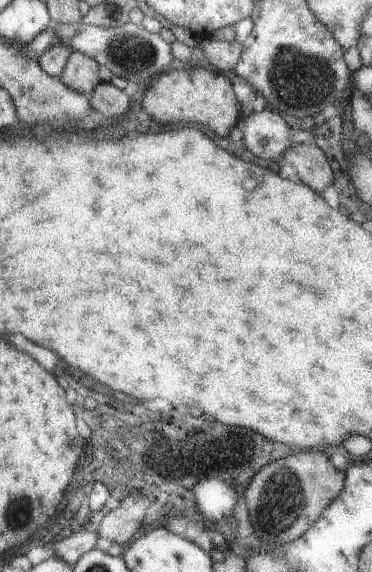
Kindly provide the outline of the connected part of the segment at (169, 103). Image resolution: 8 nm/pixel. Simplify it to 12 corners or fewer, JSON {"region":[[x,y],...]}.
{"region":[[169,68],[140,99],[161,125],[239,126],[229,80],[211,68]]}

